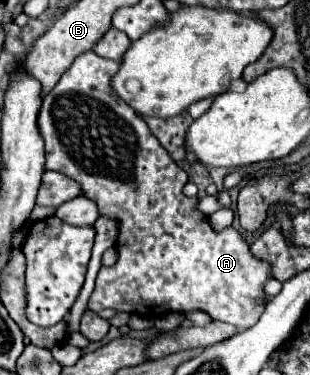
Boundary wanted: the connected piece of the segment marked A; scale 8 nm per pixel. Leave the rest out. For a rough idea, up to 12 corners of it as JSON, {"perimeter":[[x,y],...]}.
{"perimeter":[[85,52],[43,98],[45,170],[119,224],[89,308],[247,330],[273,264]]}

